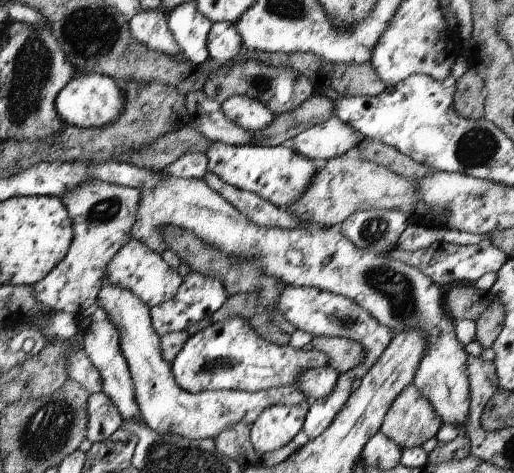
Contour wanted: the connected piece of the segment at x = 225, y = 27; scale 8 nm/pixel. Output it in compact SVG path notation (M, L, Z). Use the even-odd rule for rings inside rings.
M227 21L213 23L207 34L207 46L210 58L215 58L220 63L225 63L244 51L243 39L239 36L235 23Z

